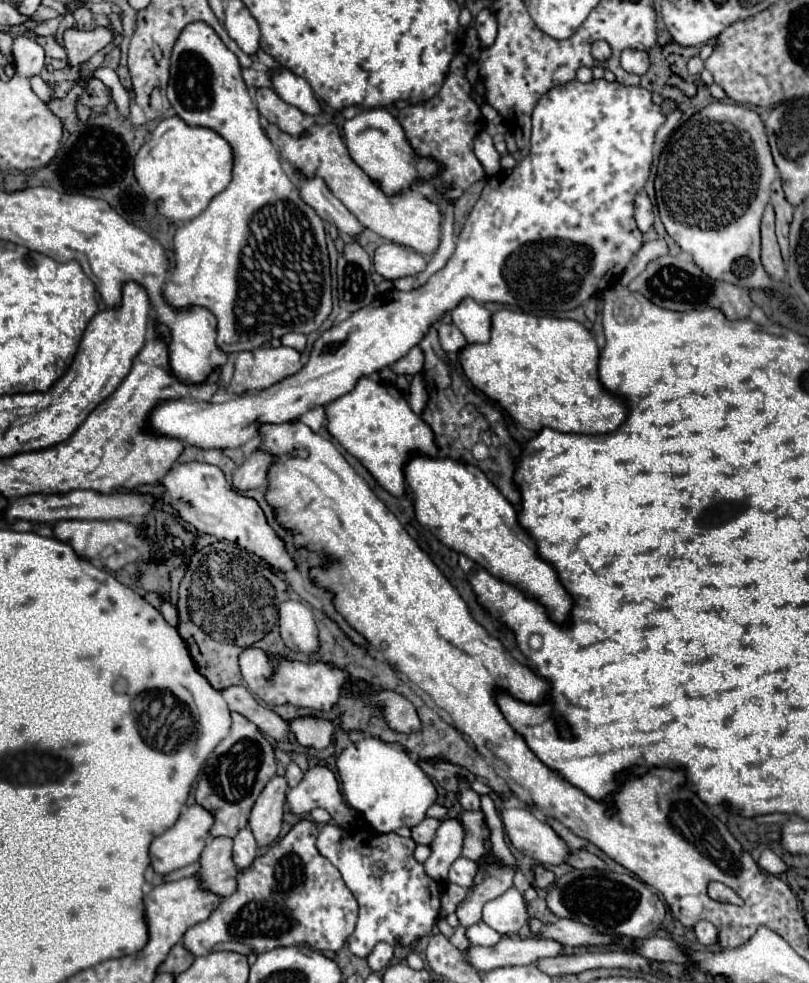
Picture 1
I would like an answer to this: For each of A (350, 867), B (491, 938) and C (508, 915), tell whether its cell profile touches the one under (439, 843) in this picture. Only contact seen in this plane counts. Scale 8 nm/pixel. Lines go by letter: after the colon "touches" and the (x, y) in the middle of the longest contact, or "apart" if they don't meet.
A: touches (430, 876)
B: apart
C: apart

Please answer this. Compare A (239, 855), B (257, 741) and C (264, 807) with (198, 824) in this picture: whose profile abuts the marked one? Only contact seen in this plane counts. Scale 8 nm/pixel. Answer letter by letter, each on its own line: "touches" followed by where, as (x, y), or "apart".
A: apart
B: touches (212, 813)
C: apart

